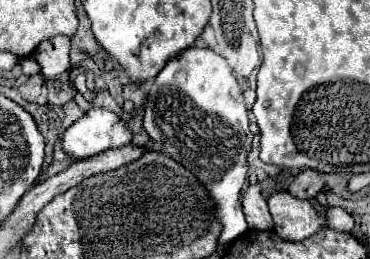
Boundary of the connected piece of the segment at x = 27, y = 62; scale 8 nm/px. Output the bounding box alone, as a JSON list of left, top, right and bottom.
[19,55,41,77]

